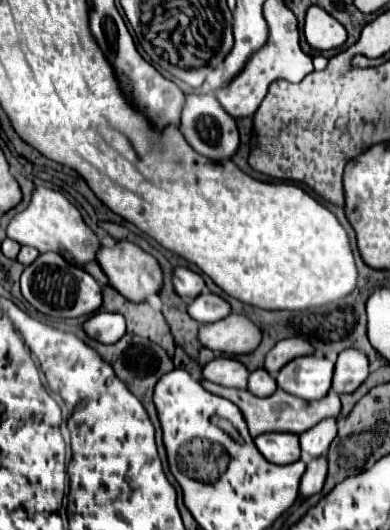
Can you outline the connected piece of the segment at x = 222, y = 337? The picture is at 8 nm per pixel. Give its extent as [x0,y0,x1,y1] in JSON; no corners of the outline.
[197,314,261,354]

